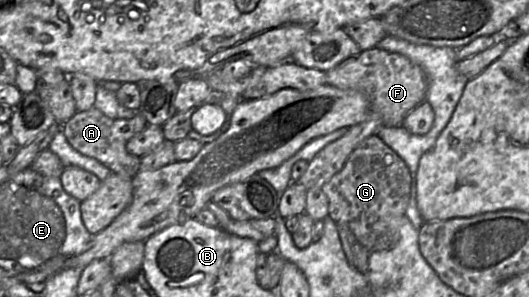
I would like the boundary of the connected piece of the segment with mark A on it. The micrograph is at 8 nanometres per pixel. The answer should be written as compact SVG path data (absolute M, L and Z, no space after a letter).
M95 106L86 111L78 111L62 126L62 131L70 145L83 155L100 161L103 165L122 177L133 179L140 170L141 158L130 154L126 145L137 133L148 126L145 117L137 113L130 119L114 119L106 116Z

